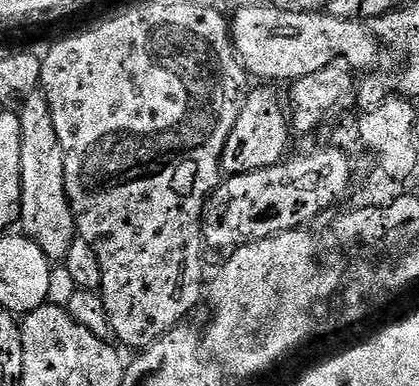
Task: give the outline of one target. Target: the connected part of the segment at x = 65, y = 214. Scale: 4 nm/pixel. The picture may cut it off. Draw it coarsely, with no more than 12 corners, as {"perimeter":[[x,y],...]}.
{"perimeter":[[43,93],[19,105],[20,232],[60,262],[77,224]]}

